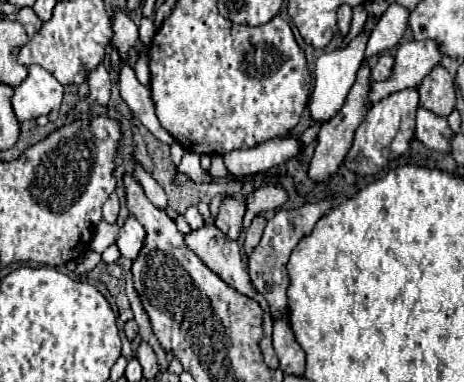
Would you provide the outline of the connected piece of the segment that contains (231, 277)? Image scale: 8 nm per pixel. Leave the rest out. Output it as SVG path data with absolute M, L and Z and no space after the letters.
M203 226L201 230L193 230L185 236L185 242L201 258L201 262L223 282L227 282L239 294L255 298L257 290L251 284L247 264L241 258L237 242L229 240L215 226Z

